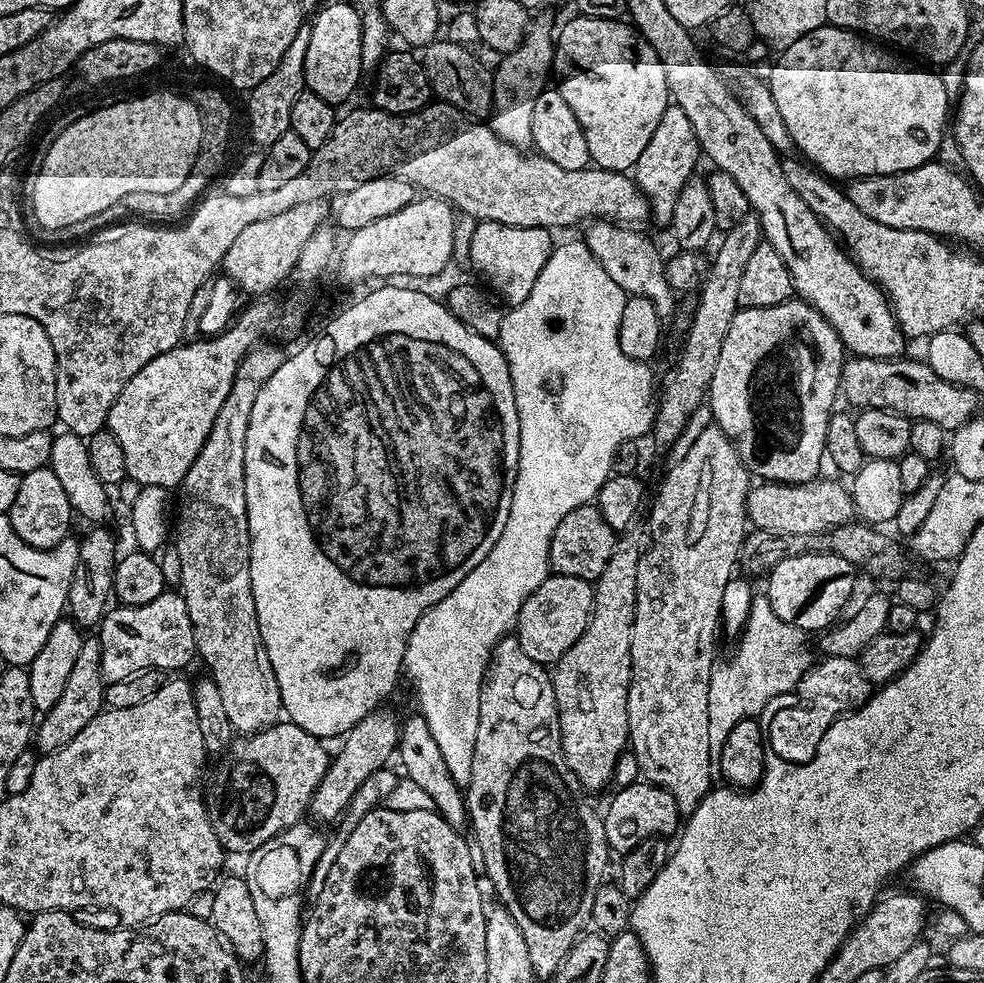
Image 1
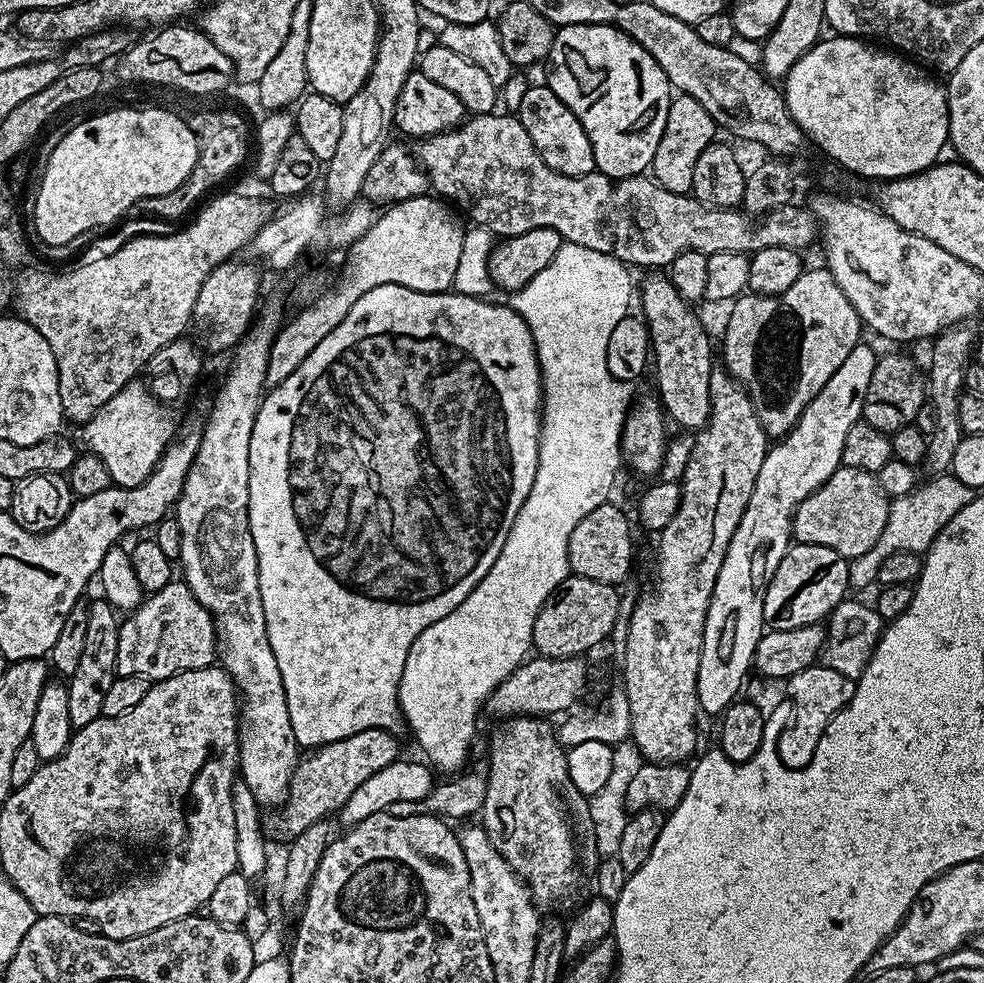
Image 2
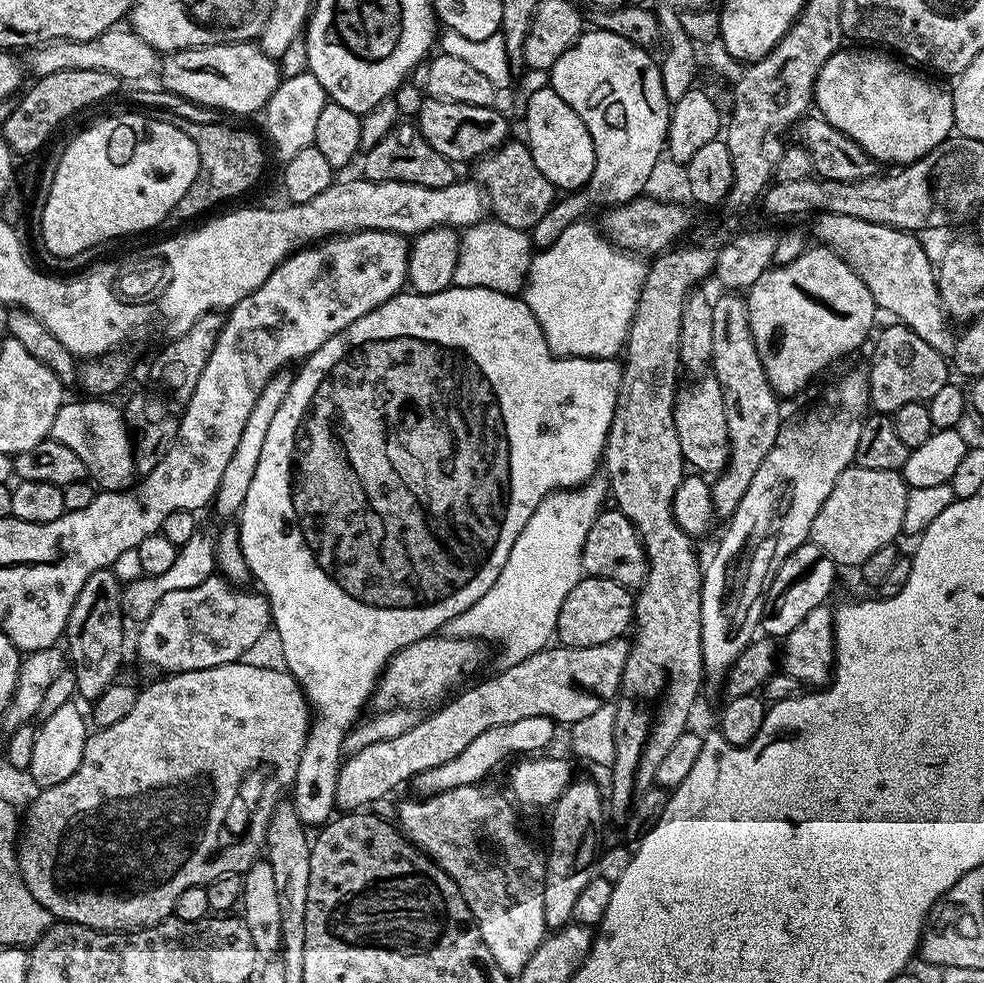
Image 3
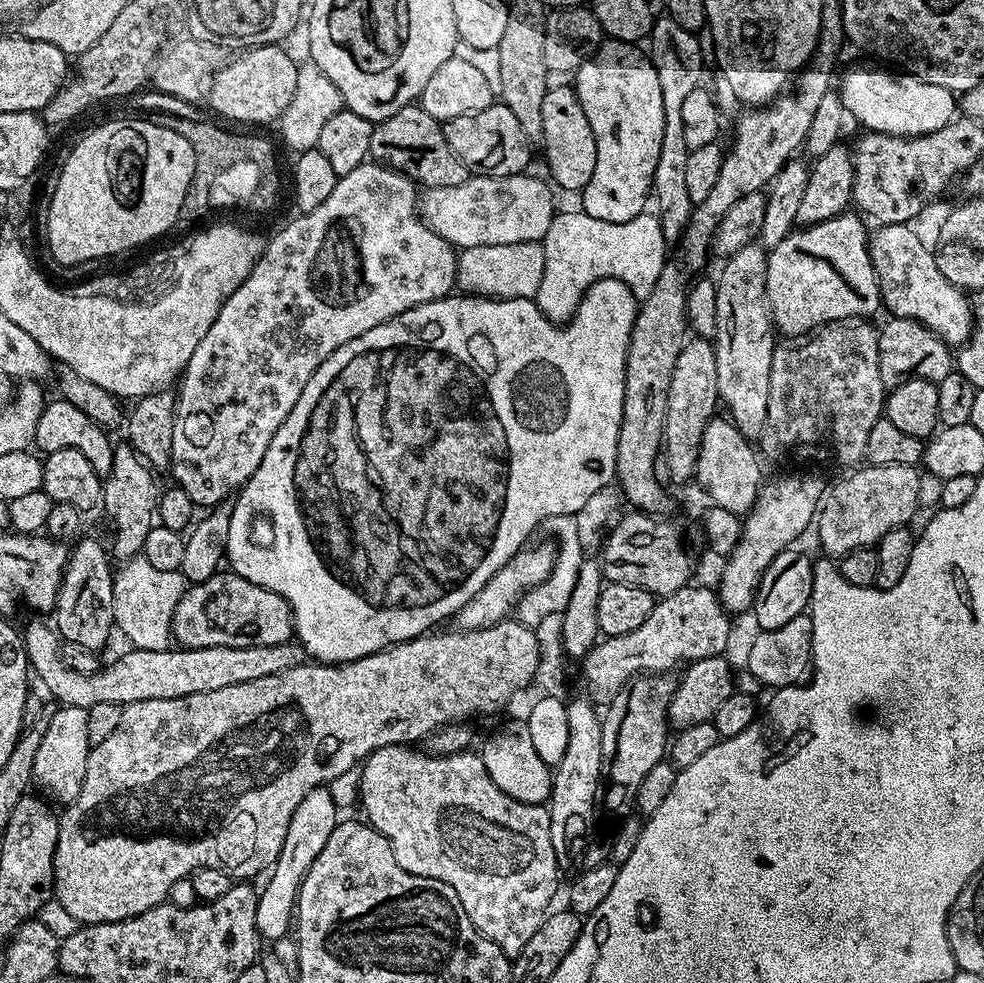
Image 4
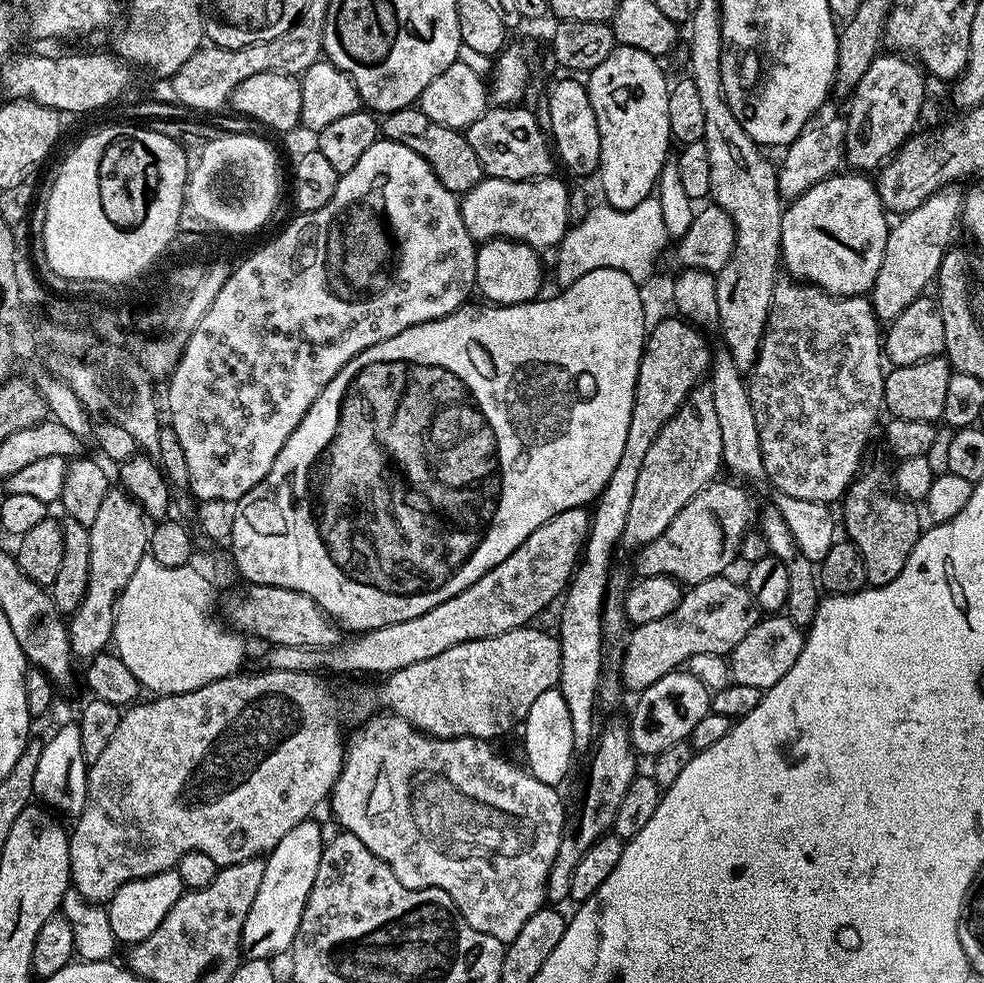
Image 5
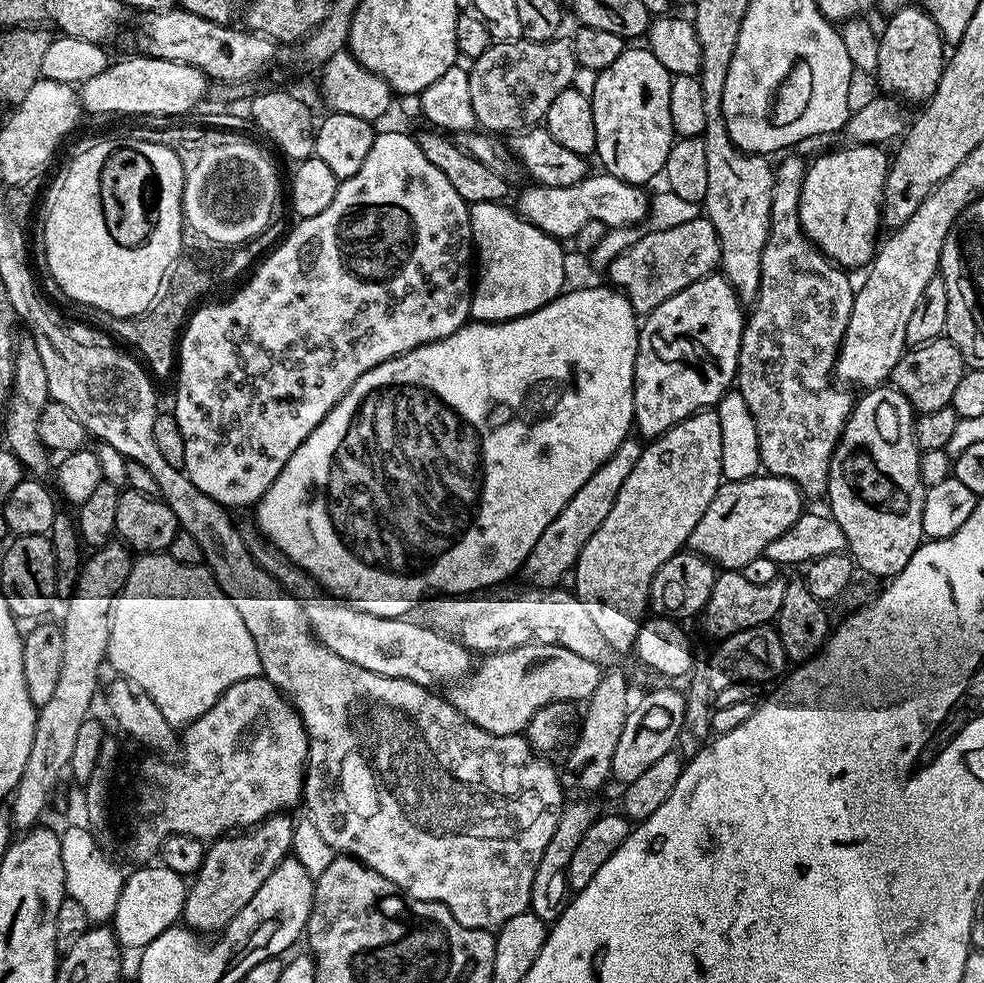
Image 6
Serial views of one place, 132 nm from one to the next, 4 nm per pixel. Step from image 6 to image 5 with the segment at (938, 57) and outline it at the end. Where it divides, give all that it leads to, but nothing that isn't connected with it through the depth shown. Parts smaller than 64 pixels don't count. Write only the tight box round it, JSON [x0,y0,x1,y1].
[844,50,924,174]

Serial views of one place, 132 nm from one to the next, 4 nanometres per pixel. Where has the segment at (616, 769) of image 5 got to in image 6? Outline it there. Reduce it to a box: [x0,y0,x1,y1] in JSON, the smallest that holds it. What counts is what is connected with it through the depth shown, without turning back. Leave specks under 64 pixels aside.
[530,798,602,922]

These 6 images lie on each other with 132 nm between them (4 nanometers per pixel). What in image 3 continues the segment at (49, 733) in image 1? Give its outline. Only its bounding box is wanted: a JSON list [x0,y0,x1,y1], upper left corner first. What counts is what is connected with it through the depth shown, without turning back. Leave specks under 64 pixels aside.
[64,568,124,701]

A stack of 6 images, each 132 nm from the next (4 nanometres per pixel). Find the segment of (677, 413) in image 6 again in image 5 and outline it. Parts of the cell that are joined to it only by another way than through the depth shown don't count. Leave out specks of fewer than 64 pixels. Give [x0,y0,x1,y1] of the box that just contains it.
[558,319,714,750]

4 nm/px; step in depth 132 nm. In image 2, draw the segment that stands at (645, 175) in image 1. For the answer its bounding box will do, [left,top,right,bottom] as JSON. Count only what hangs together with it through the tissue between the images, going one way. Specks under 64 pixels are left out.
[651,94,718,193]

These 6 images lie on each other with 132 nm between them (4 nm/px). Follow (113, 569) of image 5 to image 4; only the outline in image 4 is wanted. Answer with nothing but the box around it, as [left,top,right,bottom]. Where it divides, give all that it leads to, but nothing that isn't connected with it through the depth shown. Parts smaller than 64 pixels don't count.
[102,442,161,562]

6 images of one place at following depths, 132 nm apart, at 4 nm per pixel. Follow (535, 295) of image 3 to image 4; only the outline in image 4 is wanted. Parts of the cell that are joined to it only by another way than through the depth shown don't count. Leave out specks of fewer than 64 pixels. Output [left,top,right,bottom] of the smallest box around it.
[534,210,666,322]

